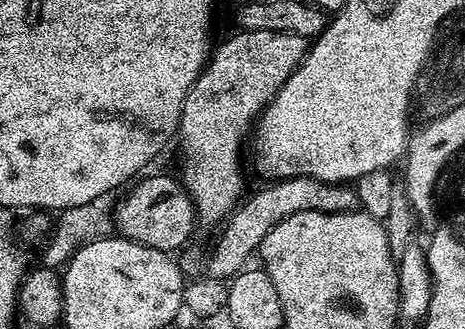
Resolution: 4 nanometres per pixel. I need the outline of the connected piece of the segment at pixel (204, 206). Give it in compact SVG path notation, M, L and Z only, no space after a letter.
M242 30L236 36L228 38L224 44L216 43L204 66L202 74L193 82L189 94L185 98L183 113L179 119L177 144L183 147L183 176L181 183L186 188L200 221L218 225L226 221L244 199L243 164L239 155L243 152L243 139L248 139L254 129L259 115L270 100L281 90L281 86L297 70L297 66L307 55L308 37L297 34L285 34L277 30Z

